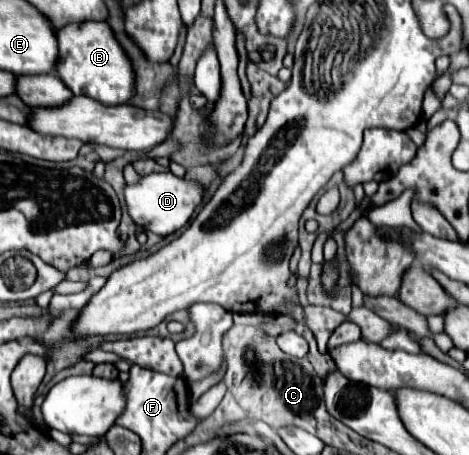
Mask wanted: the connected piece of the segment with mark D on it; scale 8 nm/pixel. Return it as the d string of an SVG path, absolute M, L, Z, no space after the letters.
M171 171L167 173L151 173L143 177L139 183L125 185L123 197L125 197L125 207L133 223L143 227L145 231L157 233L157 235L171 235L177 229L181 229L193 215L195 207L203 199L203 189L195 181L179 179Z

